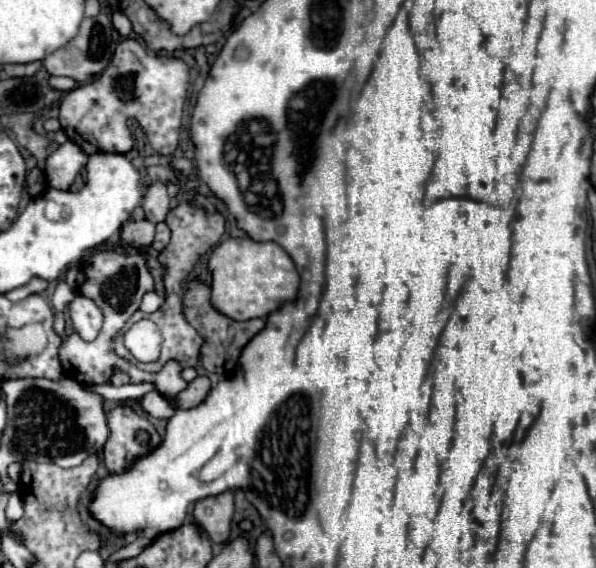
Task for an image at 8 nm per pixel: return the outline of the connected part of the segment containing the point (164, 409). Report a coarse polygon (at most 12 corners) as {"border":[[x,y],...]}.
{"border":[[147,393],[141,405],[149,415],[169,419],[175,413],[161,393]]}

